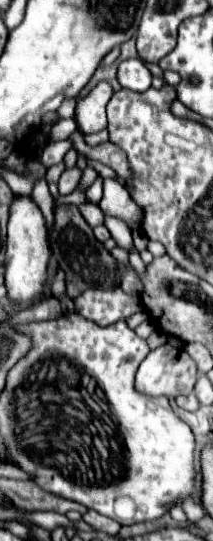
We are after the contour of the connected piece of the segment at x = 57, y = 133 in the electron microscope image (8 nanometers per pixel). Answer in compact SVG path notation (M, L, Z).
M62 119L62 121L58 121L58 123L52 127L50 139L66 139L66 137L70 137L76 129L78 129L78 127L76 127L76 121L74 121L74 119Z

